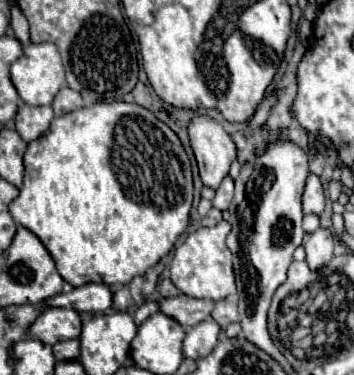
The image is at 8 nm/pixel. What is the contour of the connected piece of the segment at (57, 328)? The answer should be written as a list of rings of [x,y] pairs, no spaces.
[[[45,308],[33,326],[29,326],[29,334],[49,346],[61,340],[77,338],[81,332],[81,316],[75,310],[67,308]]]

